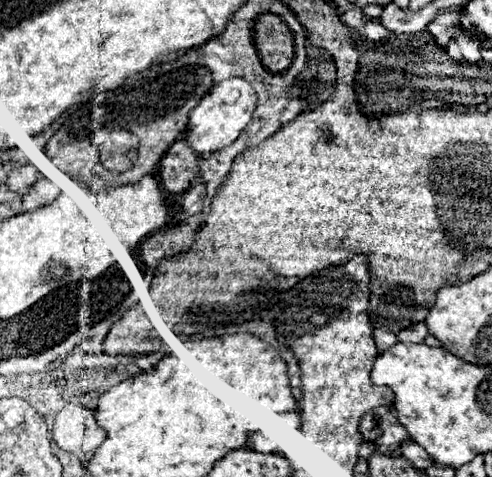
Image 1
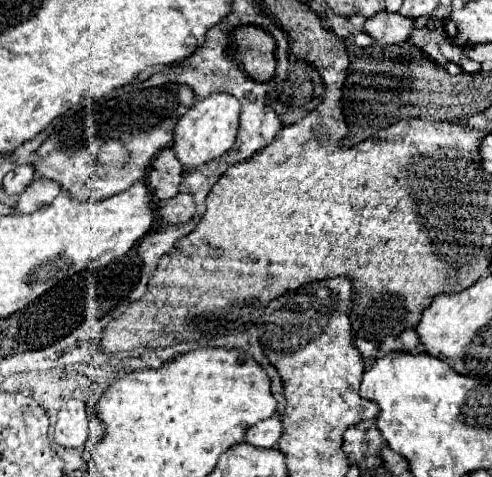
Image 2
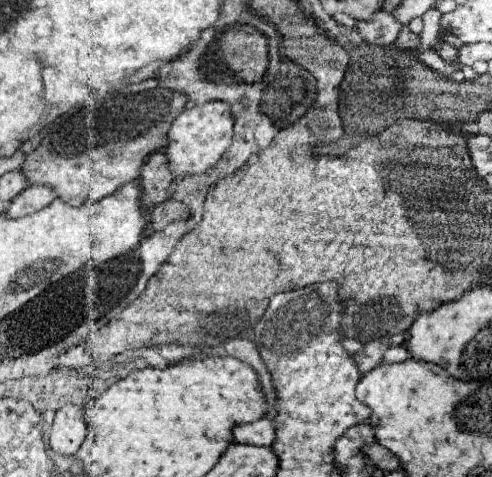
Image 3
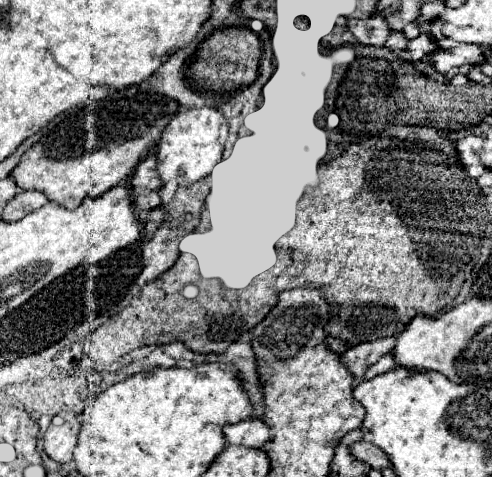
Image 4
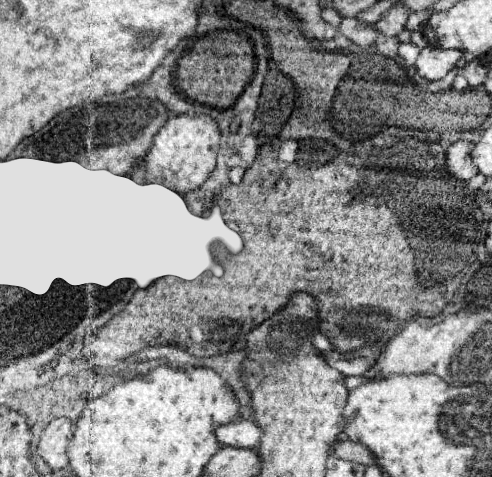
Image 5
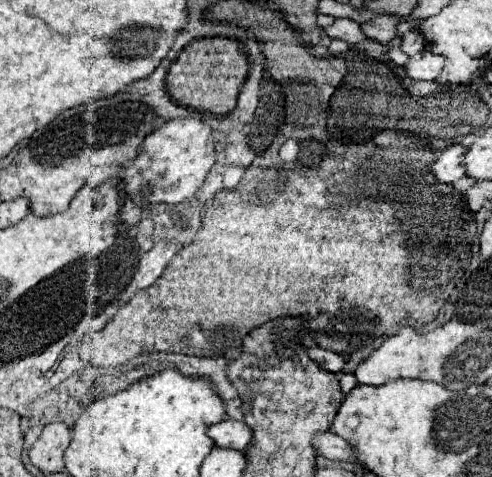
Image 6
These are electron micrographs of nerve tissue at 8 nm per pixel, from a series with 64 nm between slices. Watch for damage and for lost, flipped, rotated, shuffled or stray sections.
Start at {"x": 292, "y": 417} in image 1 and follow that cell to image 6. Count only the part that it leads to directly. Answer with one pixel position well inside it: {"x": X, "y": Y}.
{"x": 234, "y": 435}

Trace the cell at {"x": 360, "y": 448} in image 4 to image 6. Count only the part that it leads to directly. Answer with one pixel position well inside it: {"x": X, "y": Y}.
{"x": 327, "y": 445}

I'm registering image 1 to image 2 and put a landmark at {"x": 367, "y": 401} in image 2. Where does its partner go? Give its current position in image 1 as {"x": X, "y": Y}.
{"x": 377, "y": 391}

